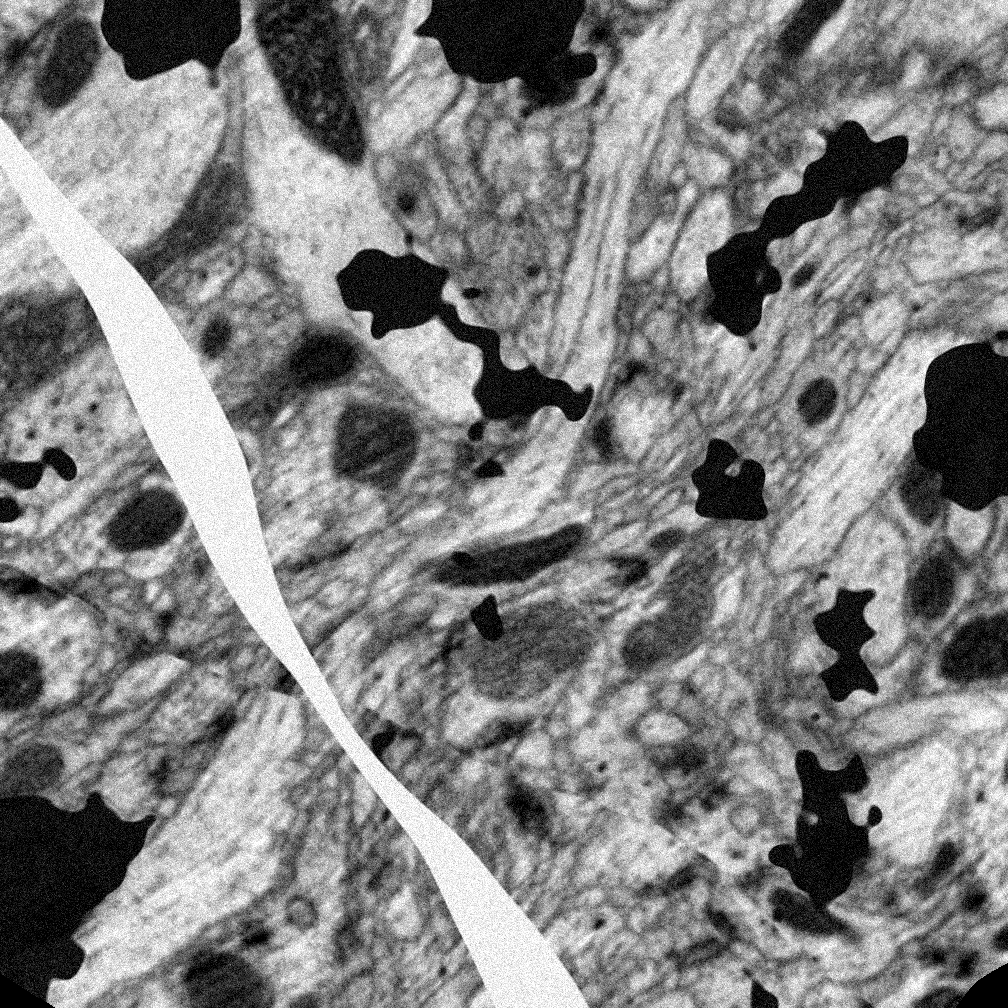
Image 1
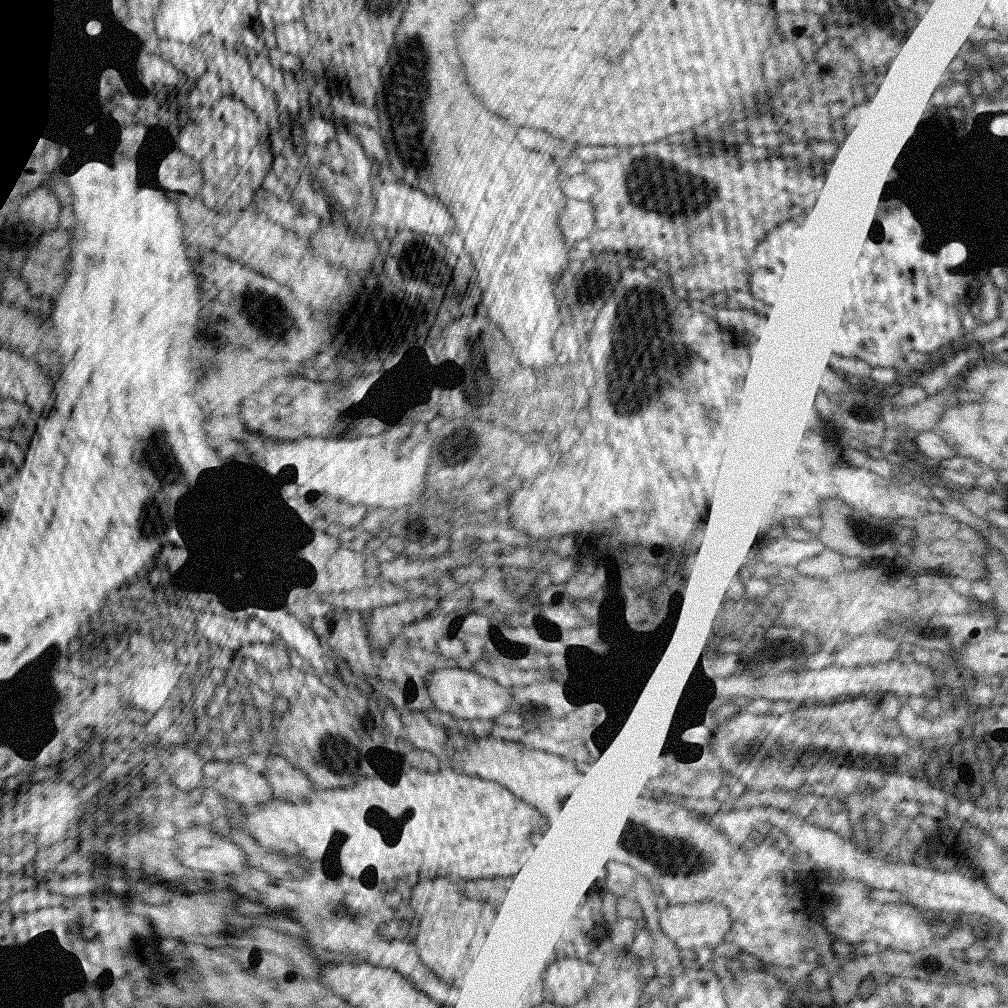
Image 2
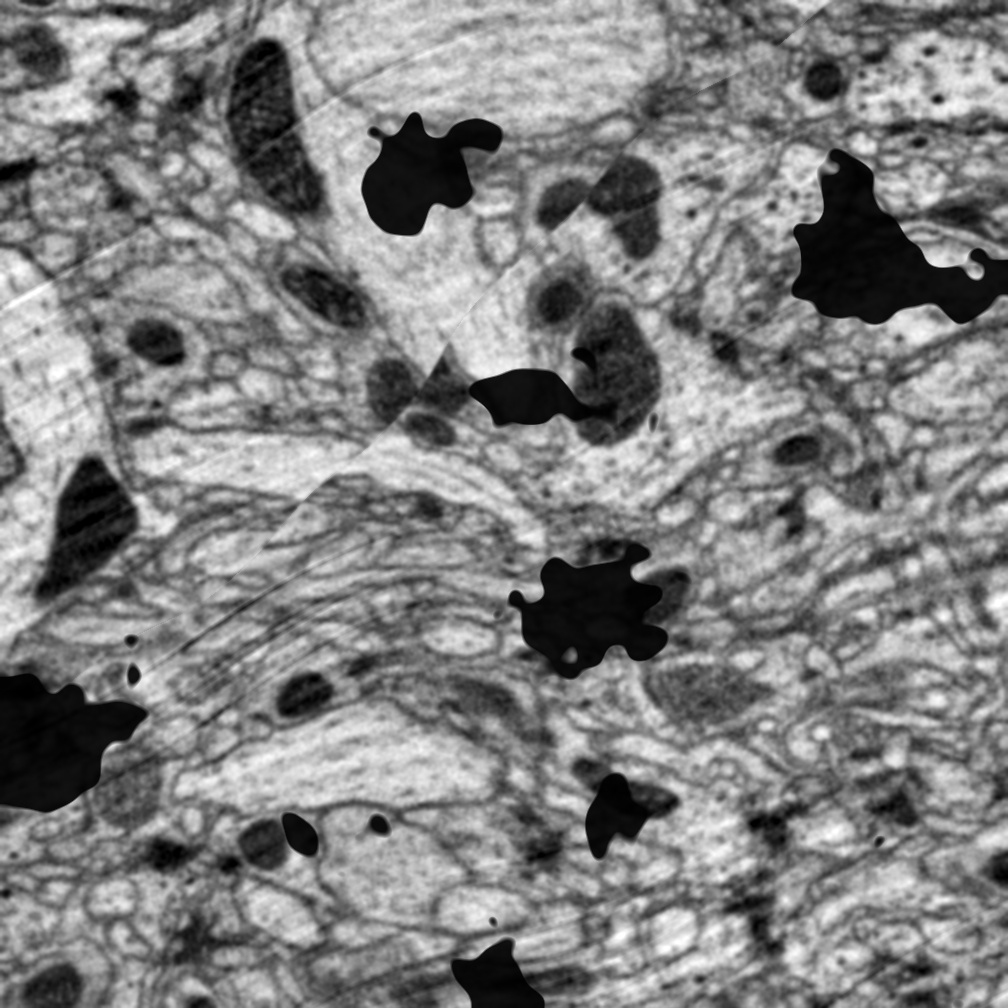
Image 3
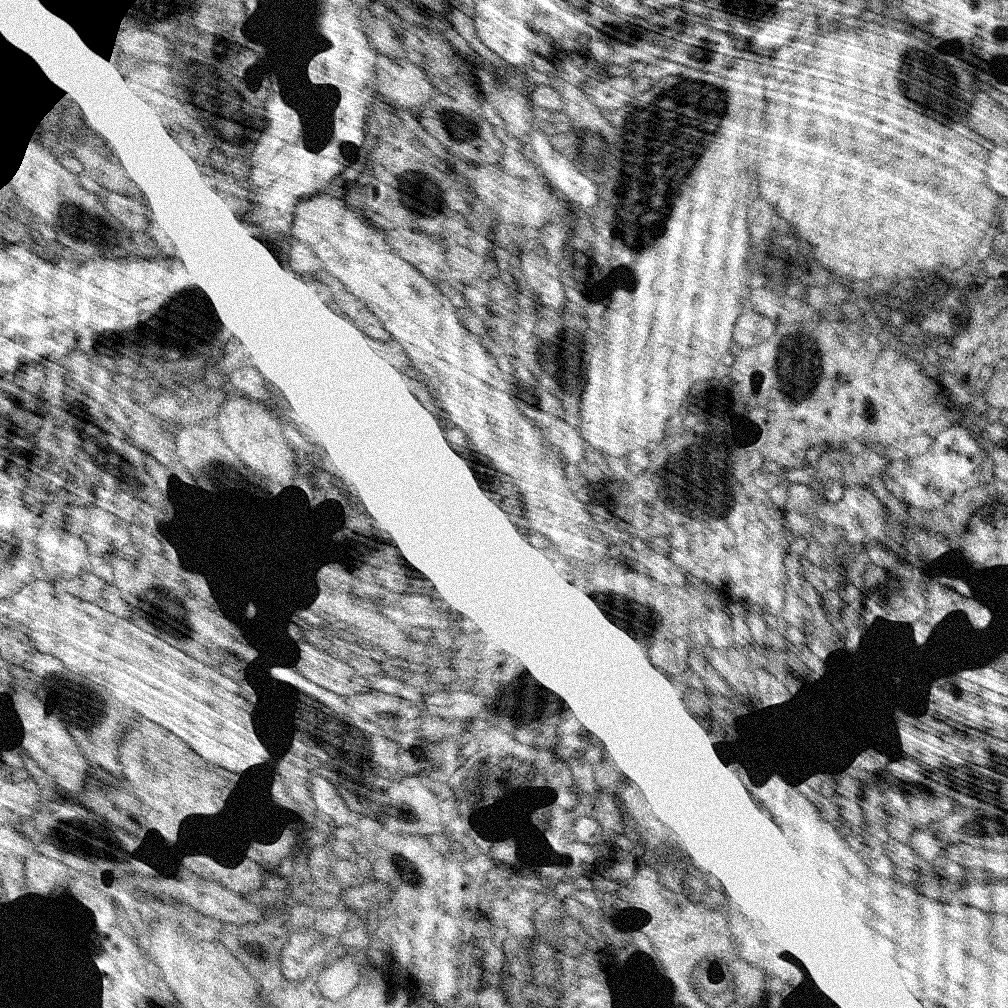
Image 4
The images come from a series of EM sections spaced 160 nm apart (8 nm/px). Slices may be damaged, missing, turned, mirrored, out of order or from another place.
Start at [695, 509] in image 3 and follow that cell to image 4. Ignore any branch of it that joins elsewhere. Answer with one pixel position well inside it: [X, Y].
[663, 569]

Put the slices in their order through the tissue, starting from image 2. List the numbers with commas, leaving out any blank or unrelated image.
2, 3, 4, 1

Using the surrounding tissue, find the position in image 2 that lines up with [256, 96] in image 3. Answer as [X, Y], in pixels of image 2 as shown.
[401, 84]

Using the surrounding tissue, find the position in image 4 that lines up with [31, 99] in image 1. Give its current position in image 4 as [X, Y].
[974, 119]

